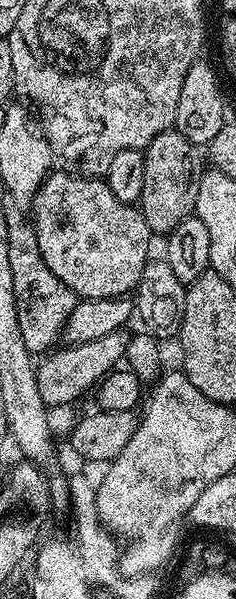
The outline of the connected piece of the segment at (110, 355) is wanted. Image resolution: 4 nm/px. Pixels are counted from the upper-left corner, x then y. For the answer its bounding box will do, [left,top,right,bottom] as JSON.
[37,330,130,410]

